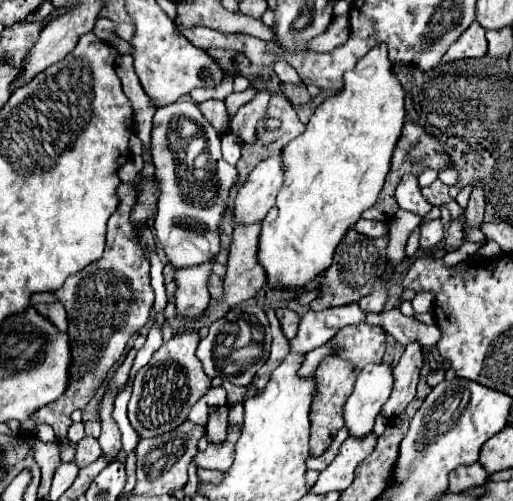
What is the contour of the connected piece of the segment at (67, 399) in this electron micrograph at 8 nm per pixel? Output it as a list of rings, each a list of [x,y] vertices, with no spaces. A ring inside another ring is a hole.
[[[120,184],[118,186],[118,208],[108,220],[108,232],[106,232],[106,248],[104,254],[96,260],[90,262],[82,272],[70,276],[64,286],[54,292],[60,302],[64,302],[64,308],[68,312],[68,338],[70,338],[70,354],[72,354],[72,364],[68,370],[68,388],[66,392],[52,404],[46,404],[44,408],[38,408],[28,422],[20,424],[24,432],[34,432],[38,424],[48,424],[54,428],[58,438],[64,438],[68,432],[68,426],[72,424],[70,414],[74,410],[84,410],[86,404],[94,398],[98,388],[102,386],[108,370],[114,366],[114,362],[122,356],[128,340],[138,334],[138,330],[148,322],[150,308],[154,304],[154,290],[150,286],[150,262],[142,260],[144,248],[134,240],[134,228],[130,224],[130,210],[136,202],[136,188],[132,184]]]

